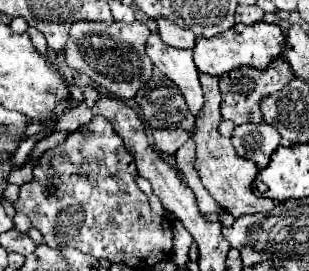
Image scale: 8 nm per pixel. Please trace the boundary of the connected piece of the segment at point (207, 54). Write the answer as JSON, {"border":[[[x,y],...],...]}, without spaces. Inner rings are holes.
{"border":[[[259,22],[259,24],[251,24],[251,26],[237,24],[229,32],[215,36],[215,38],[197,38],[193,54],[195,54],[197,70],[211,74],[211,76],[221,76],[225,72],[231,72],[233,68],[243,68],[243,66],[265,70],[265,68],[269,68],[269,64],[273,60],[277,60],[281,56],[283,46],[285,46],[283,30],[277,24]]]}

